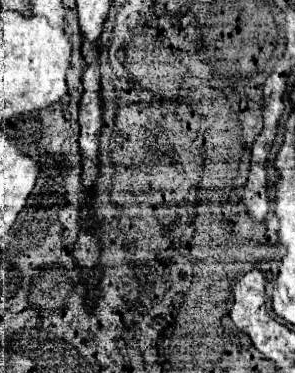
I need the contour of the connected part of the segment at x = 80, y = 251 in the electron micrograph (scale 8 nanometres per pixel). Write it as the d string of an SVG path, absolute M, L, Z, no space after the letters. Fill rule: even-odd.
M83 229L75 245L75 259L81 267L93 269L97 265L97 257L99 257L99 241L91 233L87 233L87 229Z

